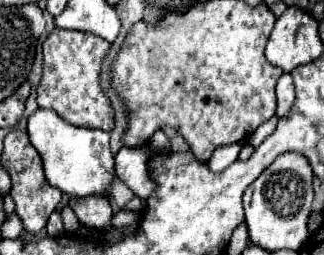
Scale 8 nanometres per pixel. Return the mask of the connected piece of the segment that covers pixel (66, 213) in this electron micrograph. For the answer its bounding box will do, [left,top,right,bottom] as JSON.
[60,206,80,232]

